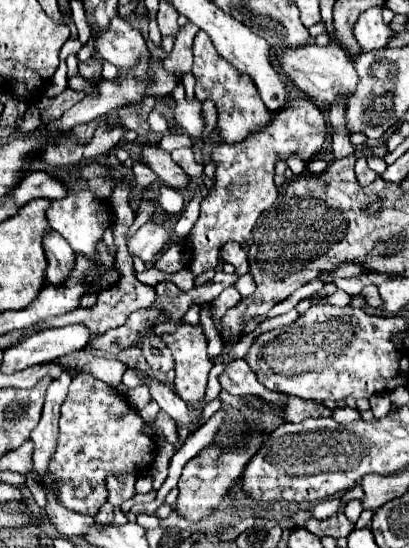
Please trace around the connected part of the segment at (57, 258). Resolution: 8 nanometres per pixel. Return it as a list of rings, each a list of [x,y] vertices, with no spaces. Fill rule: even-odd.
[[[56,232],[46,234],[44,240],[44,248],[46,248],[46,258],[48,258],[48,270],[46,270],[46,278],[52,286],[64,286],[66,278],[70,276],[70,272],[74,270],[76,264],[76,256],[74,250],[70,248],[70,244],[66,244],[66,240],[62,240],[62,236],[58,236]]]

